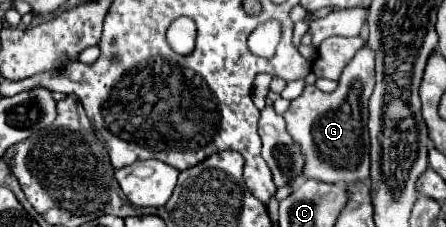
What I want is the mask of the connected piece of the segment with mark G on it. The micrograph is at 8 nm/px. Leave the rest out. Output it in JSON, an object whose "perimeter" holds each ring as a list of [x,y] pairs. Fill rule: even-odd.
{"perimeter":[[[365,44],[353,60],[345,66],[335,92],[325,94],[317,86],[305,86],[303,94],[295,98],[285,112],[287,132],[303,146],[307,166],[303,174],[319,182],[351,184],[369,178],[369,142],[367,142],[367,102],[375,86],[375,52]]]}

